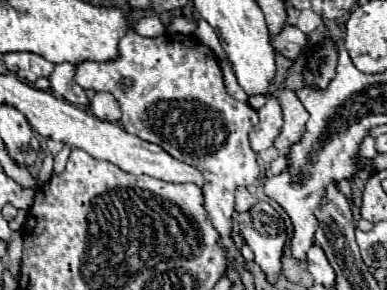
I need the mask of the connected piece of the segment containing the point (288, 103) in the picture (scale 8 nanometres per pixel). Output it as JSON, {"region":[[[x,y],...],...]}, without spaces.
{"region":[[[272,84],[270,92],[278,94],[278,100],[282,104],[282,112],[284,112],[284,126],[282,126],[278,138],[274,140],[274,148],[278,148],[280,152],[286,152],[286,148],[290,144],[300,140],[300,136],[304,132],[304,124],[308,120],[308,112],[302,108],[302,102],[298,100],[298,96],[292,90]]]}

